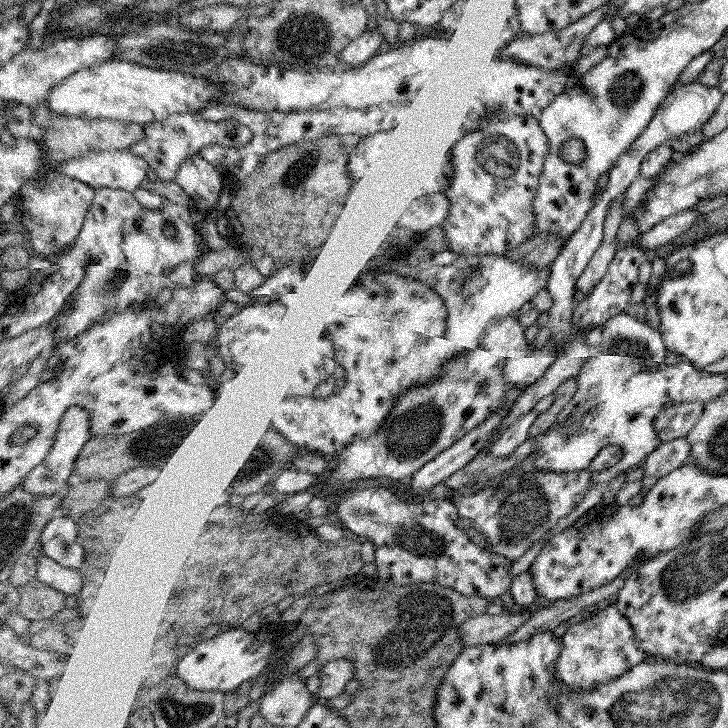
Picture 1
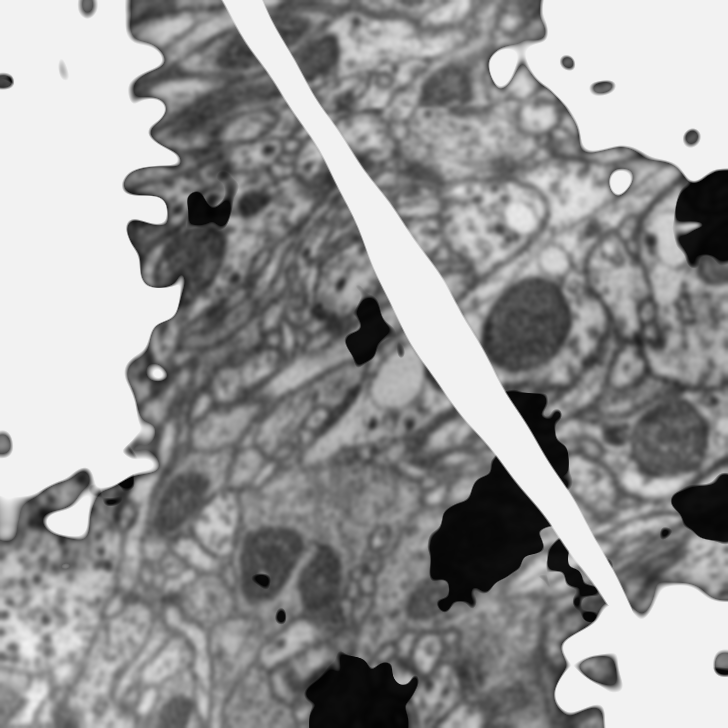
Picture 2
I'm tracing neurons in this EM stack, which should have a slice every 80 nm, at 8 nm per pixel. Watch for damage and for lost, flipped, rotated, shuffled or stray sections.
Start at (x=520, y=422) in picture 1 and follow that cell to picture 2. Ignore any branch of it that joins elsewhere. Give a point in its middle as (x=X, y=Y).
(x=630, y=365)

